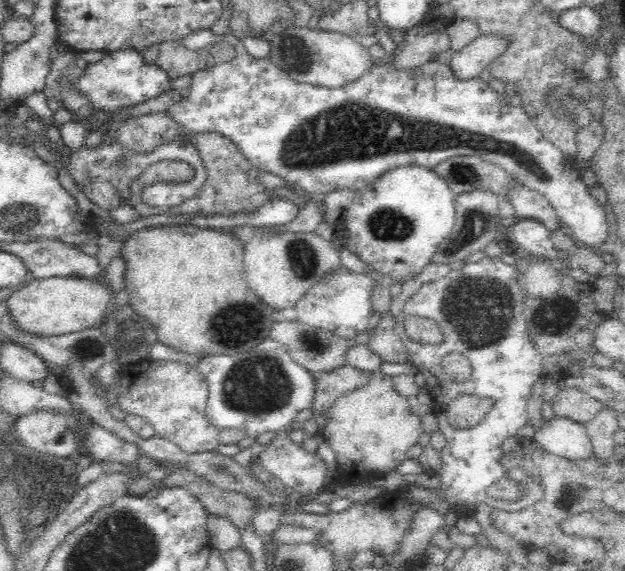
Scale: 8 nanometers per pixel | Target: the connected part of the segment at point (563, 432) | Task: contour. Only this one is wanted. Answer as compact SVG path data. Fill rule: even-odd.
M559 415L549 421L543 421L535 431L533 439L541 445L541 449L569 459L587 457L589 453L595 453L587 427Z

